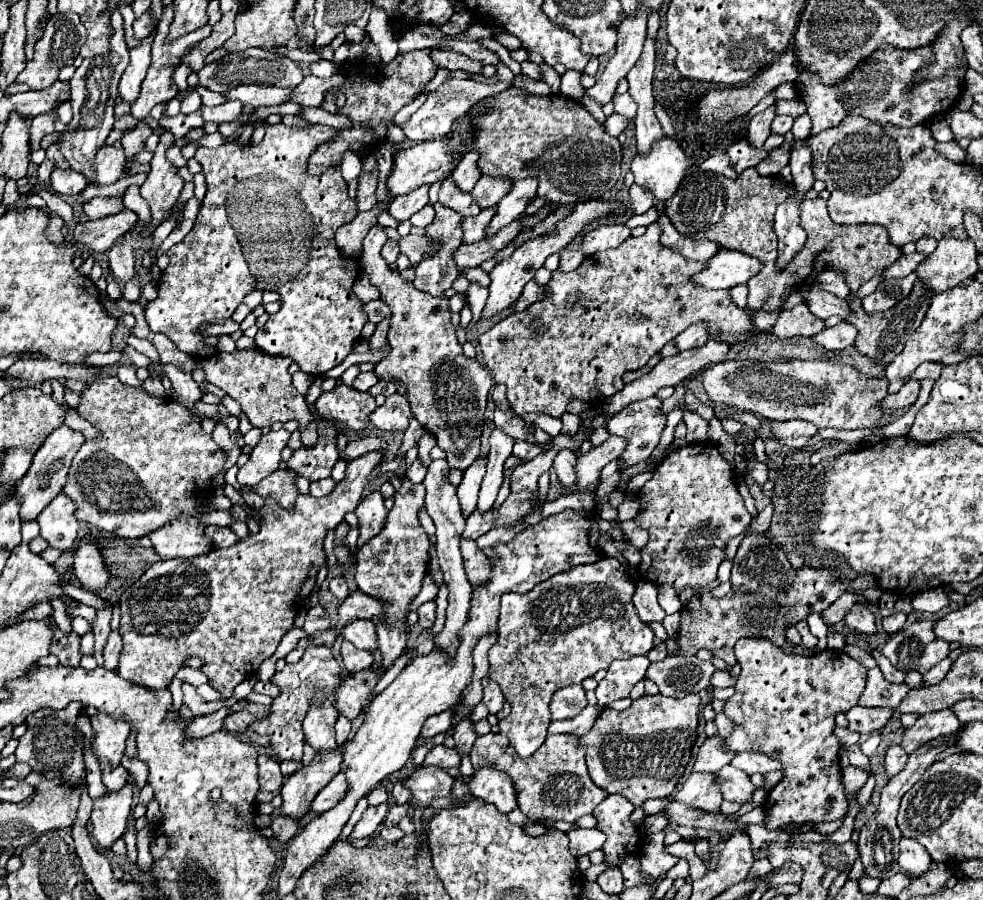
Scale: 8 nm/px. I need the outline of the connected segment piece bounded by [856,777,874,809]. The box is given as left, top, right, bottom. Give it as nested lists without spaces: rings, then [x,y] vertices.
[[[868,777],[866,785],[864,785],[864,787],[858,791],[858,795],[856,795],[856,801],[858,801],[860,809],[864,809],[864,807],[868,805],[868,801],[870,801],[870,797],[872,797],[872,791],[874,791],[874,777]]]

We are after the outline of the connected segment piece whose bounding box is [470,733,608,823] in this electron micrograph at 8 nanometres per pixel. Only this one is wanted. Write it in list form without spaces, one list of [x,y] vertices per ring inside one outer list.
[[[488,733],[476,739],[470,751],[470,759],[474,769],[480,769],[484,765],[496,765],[498,769],[510,775],[518,795],[518,807],[528,819],[574,823],[582,815],[592,813],[594,807],[598,807],[608,797],[606,791],[600,791],[600,787],[592,783],[586,769],[584,753],[586,751],[584,745],[580,745],[578,735],[562,733],[562,735],[548,735],[548,739],[540,745],[536,755],[522,759],[508,743],[504,743],[504,737],[500,733]]]

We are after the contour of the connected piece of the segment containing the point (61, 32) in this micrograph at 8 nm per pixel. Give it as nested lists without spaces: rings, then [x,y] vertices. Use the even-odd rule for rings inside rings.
[[[56,13],[48,19],[48,25],[44,29],[42,39],[34,45],[34,57],[32,61],[26,61],[24,71],[18,75],[16,83],[26,83],[30,89],[48,89],[58,79],[58,71],[64,65],[72,65],[76,51],[80,51],[82,43],[86,39],[84,25],[80,23],[80,17],[76,13]]]

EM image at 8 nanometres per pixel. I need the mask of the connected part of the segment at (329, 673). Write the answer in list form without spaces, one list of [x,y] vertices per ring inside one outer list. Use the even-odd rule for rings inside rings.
[[[312,645],[306,649],[304,657],[298,663],[292,663],[292,665],[288,663],[280,673],[274,673],[270,683],[280,687],[280,695],[272,699],[270,713],[264,719],[256,719],[256,723],[252,723],[252,727],[250,727],[250,731],[270,737],[268,747],[274,751],[278,761],[300,761],[302,747],[304,747],[302,721],[312,703],[320,703],[336,691],[336,685],[340,683],[340,665],[332,657],[330,647]]]

